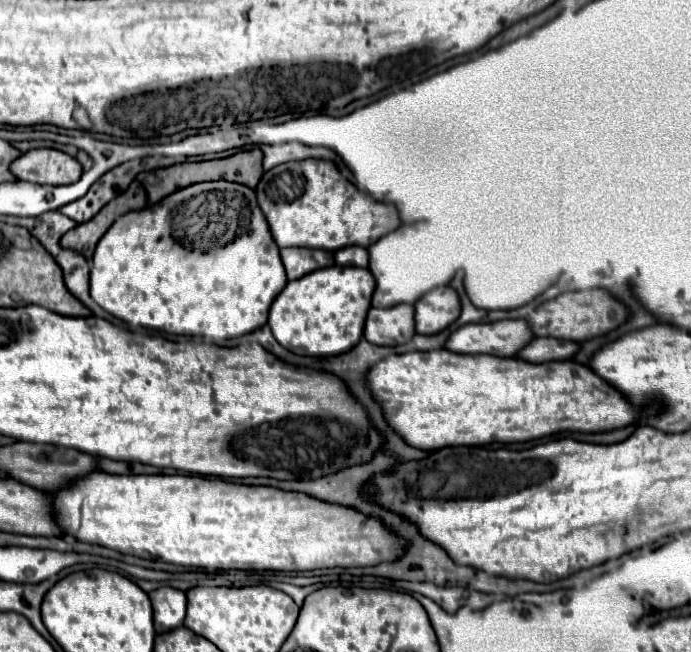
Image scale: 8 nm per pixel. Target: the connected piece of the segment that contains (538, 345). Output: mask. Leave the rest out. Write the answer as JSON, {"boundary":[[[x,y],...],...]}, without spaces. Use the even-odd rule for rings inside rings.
{"boundary":[[[533,338],[523,350],[517,352],[517,358],[525,362],[551,362],[551,360],[567,360],[579,350],[577,342],[555,340],[555,338]]]}

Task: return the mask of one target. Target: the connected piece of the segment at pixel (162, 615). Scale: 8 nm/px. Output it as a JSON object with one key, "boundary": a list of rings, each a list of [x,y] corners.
{"boundary":[[[161,586],[149,592],[149,598],[153,604],[153,622],[155,622],[157,634],[183,626],[185,608],[187,608],[185,592],[169,586]]]}

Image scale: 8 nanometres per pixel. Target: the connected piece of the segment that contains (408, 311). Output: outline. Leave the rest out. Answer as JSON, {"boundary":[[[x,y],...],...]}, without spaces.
{"boundary":[[[397,304],[393,308],[371,308],[365,322],[365,338],[377,346],[405,344],[415,334],[413,306]]]}

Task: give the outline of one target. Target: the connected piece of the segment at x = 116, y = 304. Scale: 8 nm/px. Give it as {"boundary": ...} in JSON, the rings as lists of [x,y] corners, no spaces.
{"boundary":[[[245,186],[241,192],[249,196],[249,212],[253,212],[253,220],[249,220],[245,236],[237,236],[233,244],[225,244],[225,248],[213,248],[213,252],[189,252],[189,248],[181,248],[181,244],[169,236],[169,208],[173,208],[173,196],[167,196],[149,208],[119,216],[95,248],[91,262],[91,298],[103,310],[127,324],[153,328],[167,334],[229,340],[265,326],[269,306],[285,288],[287,278],[279,258],[279,248],[269,232],[269,224],[261,208],[257,206],[255,190]]]}

